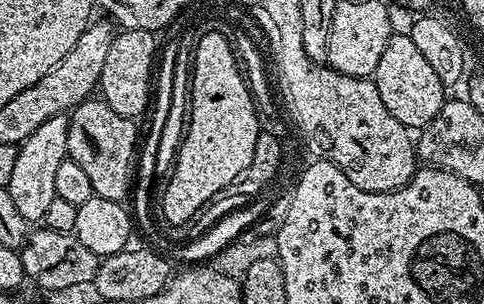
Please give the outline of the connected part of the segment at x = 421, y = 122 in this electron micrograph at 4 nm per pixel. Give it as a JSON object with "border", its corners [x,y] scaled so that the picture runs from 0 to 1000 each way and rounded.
{"border":[[[810,115],[795,138],[795,168],[779,201],[773,253],[779,309],[787,309],[787,336],[843,428],[872,428],[882,418],[911,362],[919,326],[919,280],[895,230],[893,211],[870,181],[870,161],[853,141],[845,118]]]}

